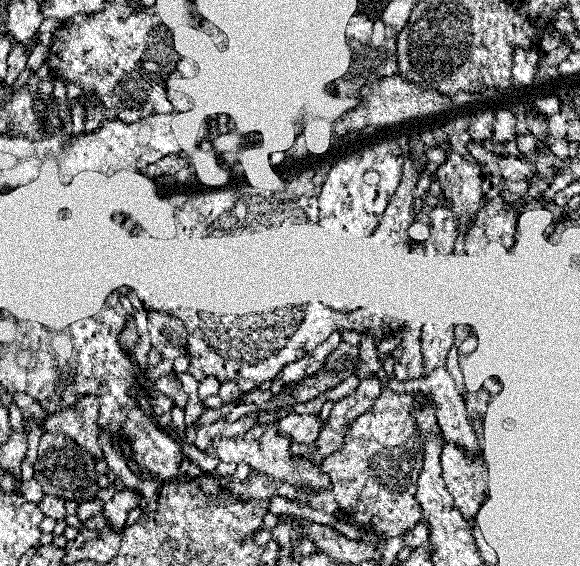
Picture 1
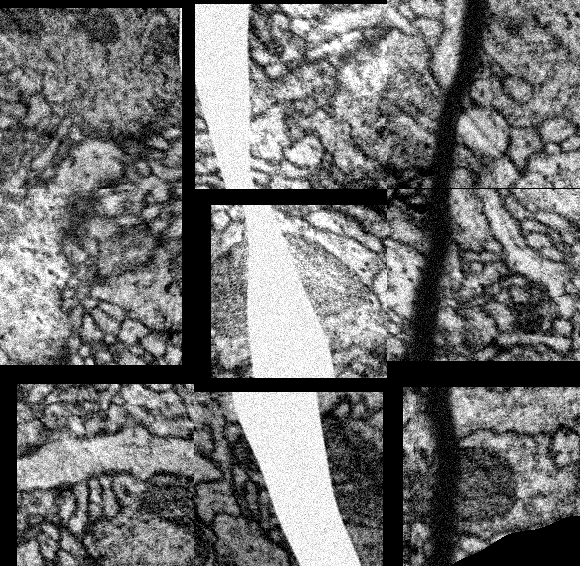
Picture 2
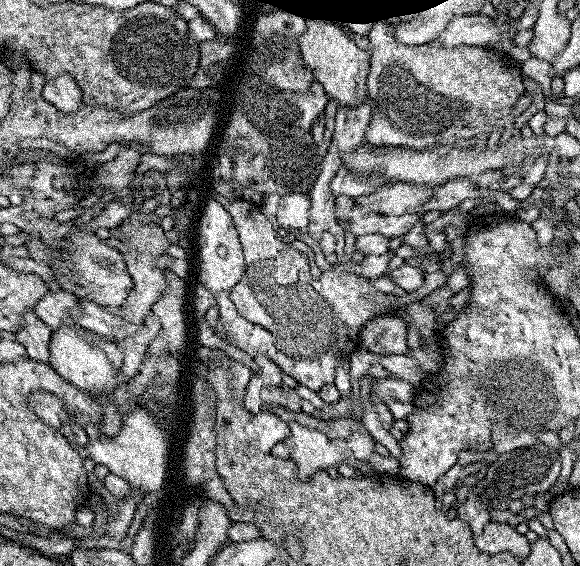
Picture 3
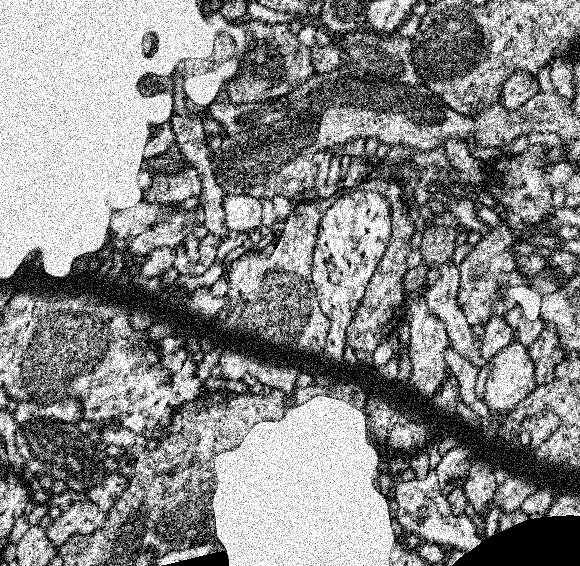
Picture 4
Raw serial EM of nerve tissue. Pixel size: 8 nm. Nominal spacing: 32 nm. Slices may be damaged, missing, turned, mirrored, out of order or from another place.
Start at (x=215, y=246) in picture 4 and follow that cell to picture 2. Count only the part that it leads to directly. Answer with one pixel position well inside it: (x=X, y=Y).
(x=174, y=356)

